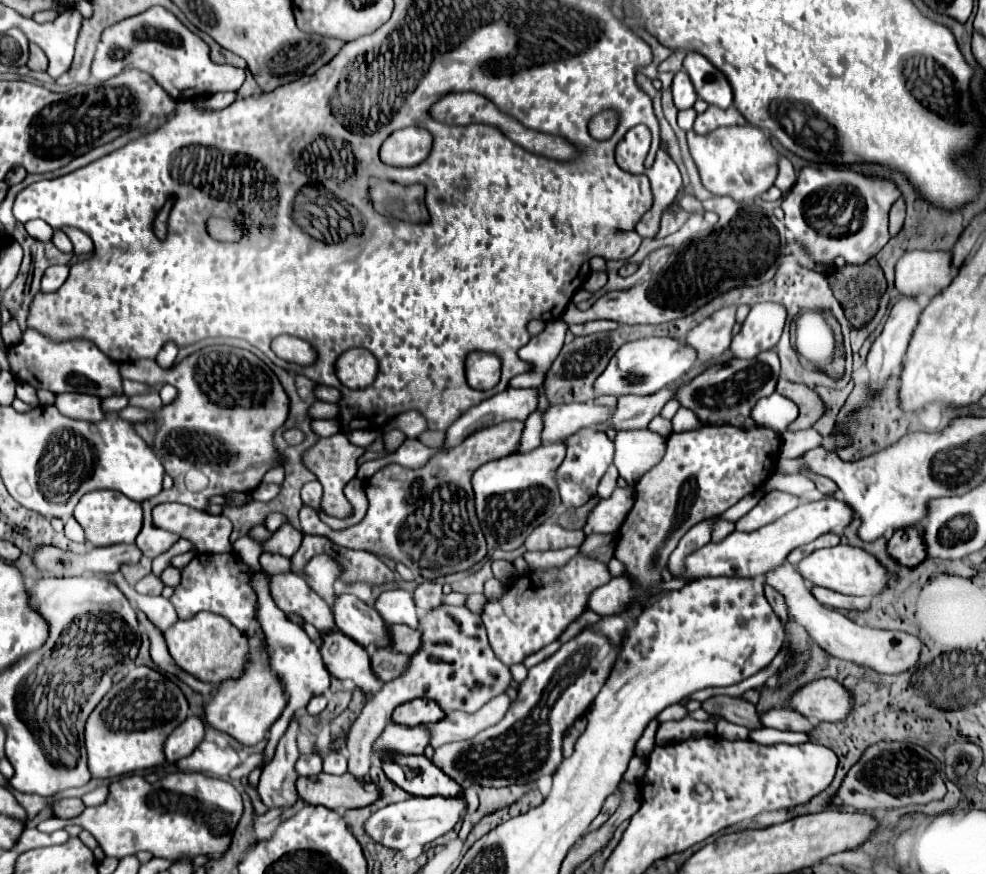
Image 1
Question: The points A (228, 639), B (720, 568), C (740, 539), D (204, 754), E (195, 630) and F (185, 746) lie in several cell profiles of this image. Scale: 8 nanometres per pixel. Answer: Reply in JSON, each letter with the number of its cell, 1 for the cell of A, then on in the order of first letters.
{"A":1,"B":2,"C":2,"D":3,"E":1,"F":4}

